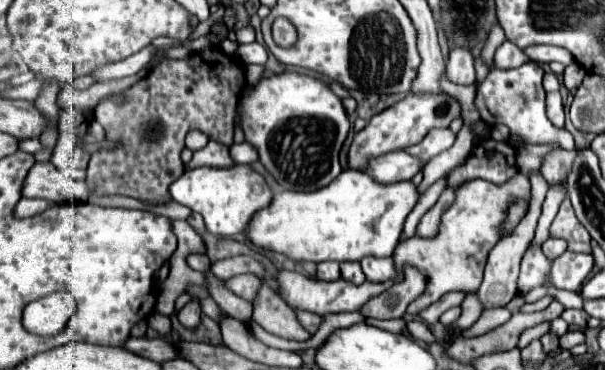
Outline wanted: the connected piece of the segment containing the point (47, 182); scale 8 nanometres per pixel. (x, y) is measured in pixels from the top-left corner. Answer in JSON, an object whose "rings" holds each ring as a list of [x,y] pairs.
{"rings":[[[35,163],[25,179],[23,197],[43,197],[53,199],[55,203],[79,203],[77,199],[87,201],[89,187],[85,181],[77,181],[77,185],[69,185],[69,181],[71,179],[61,181],[51,163]]]}

